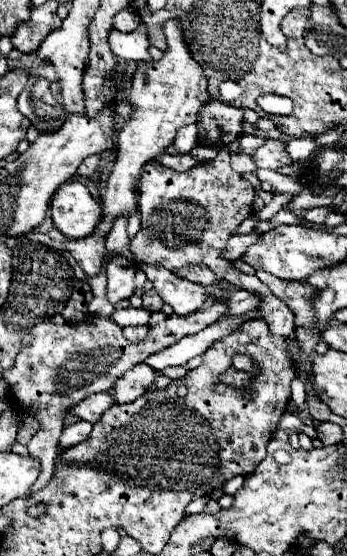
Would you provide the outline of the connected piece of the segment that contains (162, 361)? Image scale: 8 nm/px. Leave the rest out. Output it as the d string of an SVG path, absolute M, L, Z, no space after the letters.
M249 312L243 316L235 316L235 318L227 318L227 320L219 320L213 326L207 326L205 330L201 330L199 334L191 334L187 338L181 338L177 344L173 344L171 348L165 348L161 352L151 354L145 362L155 368L155 370L163 370L167 366L181 366L187 364L193 356L205 352L213 342L225 338L227 334L231 334L233 330L237 330L241 326L241 322L249 320L249 318L257 318L261 316L259 312Z

